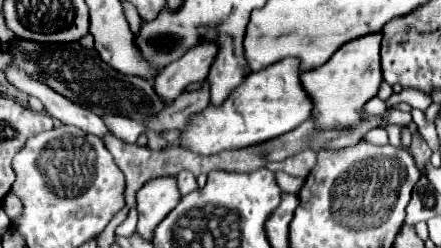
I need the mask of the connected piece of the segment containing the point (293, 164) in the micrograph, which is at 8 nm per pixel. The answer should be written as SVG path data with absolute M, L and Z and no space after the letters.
M307 149L307 151L299 153L299 155L293 155L293 157L285 159L285 161L269 163L269 165L265 165L265 167L267 167L269 171L273 171L273 173L275 173L275 171L285 171L285 173L289 173L289 175L293 175L293 177L301 177L301 179L305 179L307 173L313 169L315 161L317 161L315 151Z

